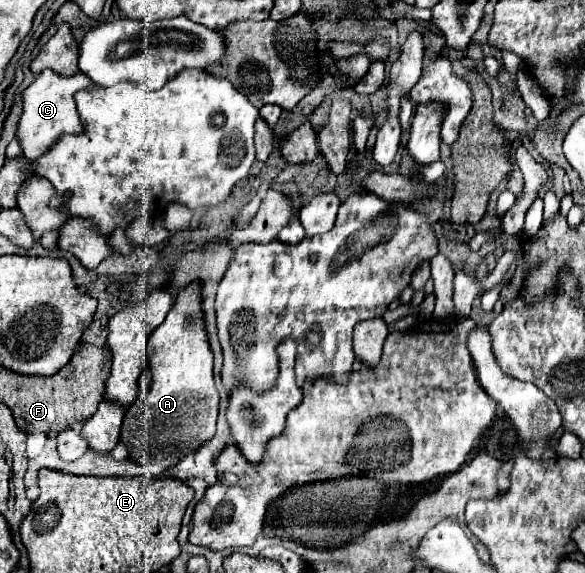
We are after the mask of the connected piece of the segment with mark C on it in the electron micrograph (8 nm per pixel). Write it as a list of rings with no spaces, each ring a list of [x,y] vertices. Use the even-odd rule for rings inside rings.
[[[46,69],[36,77],[36,81],[22,93],[24,113],[18,123],[18,139],[20,139],[22,153],[26,159],[36,161],[42,153],[46,153],[46,149],[50,149],[50,145],[54,145],[54,141],[58,141],[58,137],[66,133],[70,135],[84,133],[82,121],[76,111],[74,93],[82,89],[92,89],[92,87],[94,87],[94,81],[90,81],[90,77],[86,77],[84,73],[62,77],[60,73]]]

